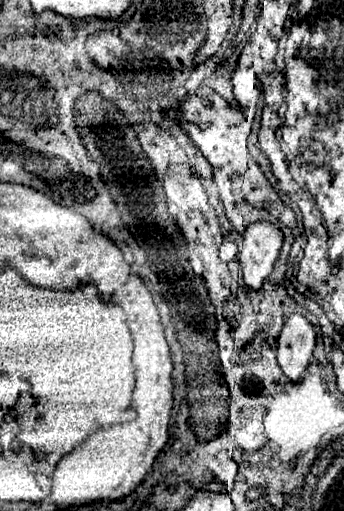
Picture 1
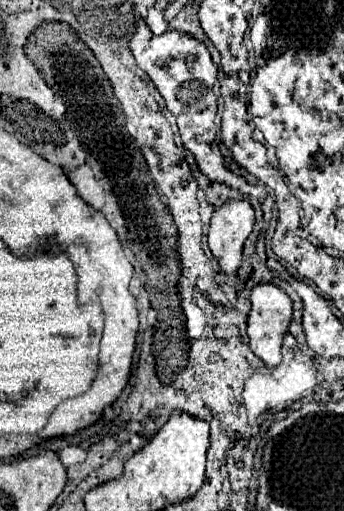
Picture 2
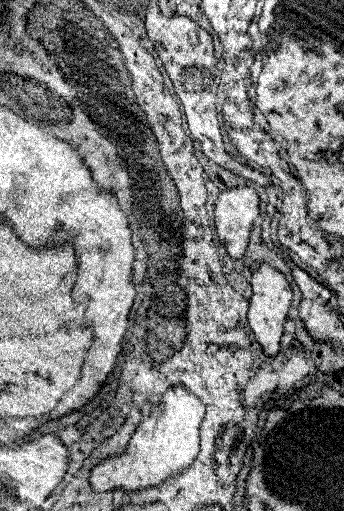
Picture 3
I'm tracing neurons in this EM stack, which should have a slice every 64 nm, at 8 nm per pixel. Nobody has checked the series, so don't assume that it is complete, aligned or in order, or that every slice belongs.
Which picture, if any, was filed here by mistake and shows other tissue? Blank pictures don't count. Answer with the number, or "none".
none

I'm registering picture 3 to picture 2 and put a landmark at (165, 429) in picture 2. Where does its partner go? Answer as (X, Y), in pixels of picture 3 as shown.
(164, 411)

